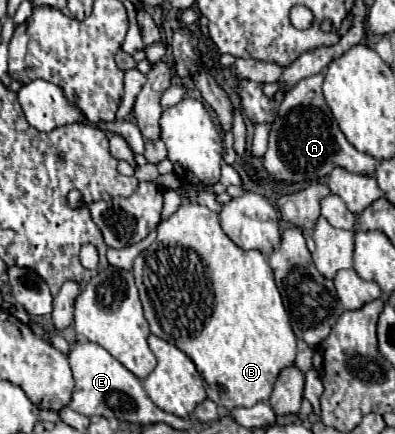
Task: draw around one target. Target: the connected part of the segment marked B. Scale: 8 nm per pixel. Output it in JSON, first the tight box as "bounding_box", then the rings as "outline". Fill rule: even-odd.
{"bounding_box":[132,201,296,411],"outline":[[[184,201],[170,219],[158,225],[156,241],[136,257],[132,275],[150,331],[176,345],[194,361],[198,373],[208,383],[206,393],[214,403],[232,411],[270,399],[280,371],[294,365],[296,337],[268,259],[260,251],[244,251],[234,245],[222,231],[218,213],[198,203]]]}

